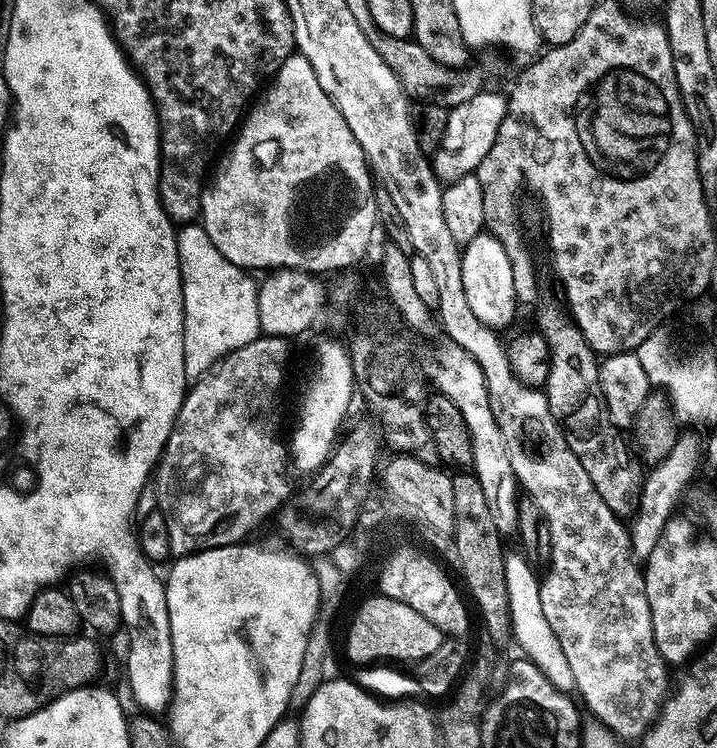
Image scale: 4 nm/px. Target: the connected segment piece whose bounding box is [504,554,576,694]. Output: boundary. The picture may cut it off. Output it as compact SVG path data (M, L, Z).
M505 555L506 594L509 596L509 618L511 635L520 643L520 652L532 661L560 692L571 693L576 687L574 674L570 674L570 666L566 663L566 654L562 654L562 646L558 646L558 638L554 638L554 630L550 630L550 622L546 622L546 614L542 614L542 598L540 597L541 577L520 556Z

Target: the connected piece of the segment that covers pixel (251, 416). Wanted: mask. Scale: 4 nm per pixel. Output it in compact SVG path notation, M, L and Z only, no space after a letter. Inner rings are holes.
M261 335L259 338L250 341L246 346L234 350L230 355L223 356L216 365L206 374L202 374L189 387L188 393L184 396L182 406L178 410L178 418L172 427L172 433L168 439L168 444L160 456L160 462L156 466L154 479L158 488L159 512L166 518L166 526L170 530L170 550L172 556L179 558L189 556L202 550L211 548L221 548L227 544L238 544L249 539L248 536L264 519L271 517L279 512L281 504L293 495L294 487L288 481L288 460L290 461L290 452L280 441L280 408L272 400L252 400L252 388L274 388L279 392L285 391L284 384L284 367L288 364L288 344L289 341L282 336Z

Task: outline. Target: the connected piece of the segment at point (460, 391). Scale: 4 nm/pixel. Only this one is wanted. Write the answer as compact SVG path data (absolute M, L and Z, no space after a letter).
M442 340L432 356L422 363L423 373L439 395L450 398L454 406L462 413L466 421L466 430L470 430L472 439L471 471L476 471L475 483L480 485L485 500L493 512L494 523L501 536L509 538L517 535L518 526L518 485L514 466L510 466L510 454L506 454L506 438L498 430L494 420L494 410L490 410L490 398L485 386L485 375L482 368L470 353L449 340Z

